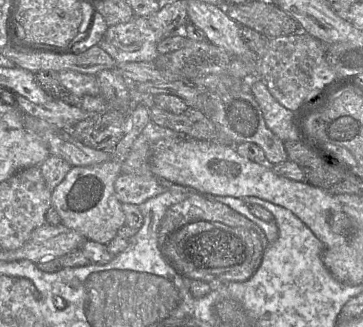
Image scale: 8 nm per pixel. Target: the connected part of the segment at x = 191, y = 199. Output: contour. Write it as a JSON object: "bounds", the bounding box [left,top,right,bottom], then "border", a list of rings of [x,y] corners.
{"bounds":[158,192,253,250],"border":[[[193,192],[183,201],[172,205],[162,218],[158,232],[161,250],[172,232],[194,221],[219,222],[231,227],[253,225],[253,222],[227,205]]]}

